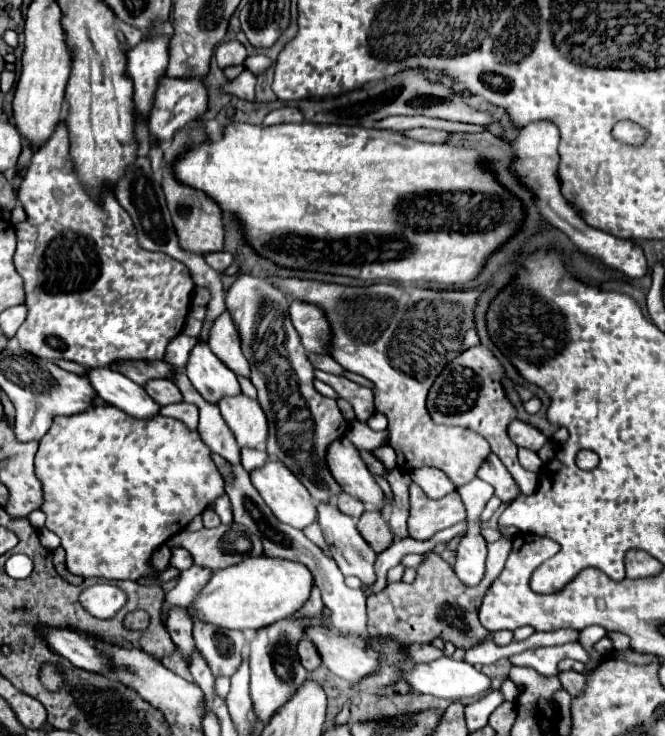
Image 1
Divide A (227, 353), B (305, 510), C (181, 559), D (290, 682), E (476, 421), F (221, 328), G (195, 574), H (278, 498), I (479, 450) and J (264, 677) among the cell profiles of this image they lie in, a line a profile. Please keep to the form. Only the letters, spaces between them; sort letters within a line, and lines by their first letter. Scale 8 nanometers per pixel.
A F
B H
C
D J
E
G
I

